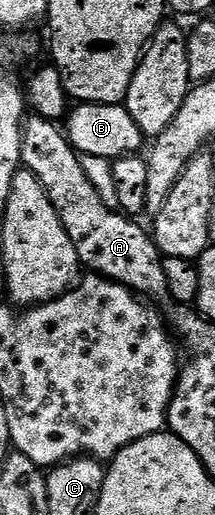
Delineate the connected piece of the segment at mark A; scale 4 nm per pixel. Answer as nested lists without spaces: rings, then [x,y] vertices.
[[[35,114],[29,115],[24,121],[24,133],[22,134],[22,154],[20,155],[21,165],[27,171],[42,182],[42,190],[54,202],[54,210],[58,210],[58,218],[70,234],[70,242],[74,242],[74,250],[78,250],[78,258],[81,265],[89,273],[105,276],[107,280],[117,280],[122,286],[126,286],[134,293],[144,298],[151,298],[153,301],[165,299],[168,296],[166,286],[166,274],[162,263],[162,253],[156,247],[153,237],[148,236],[139,228],[135,219],[129,218],[116,208],[108,208],[90,180],[86,178],[86,170],[82,170],[82,162],[75,148],[63,131],[58,129],[57,121],[47,120]]]

